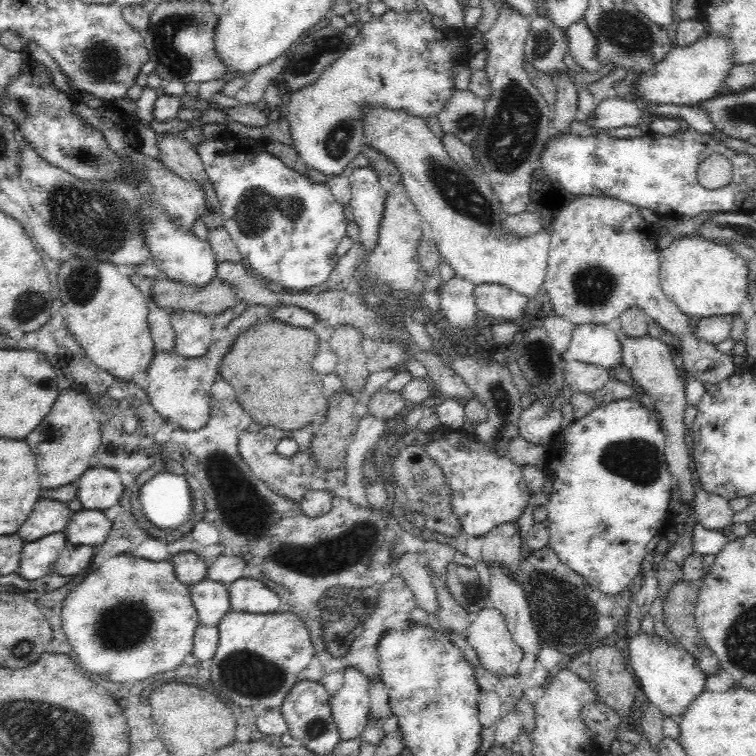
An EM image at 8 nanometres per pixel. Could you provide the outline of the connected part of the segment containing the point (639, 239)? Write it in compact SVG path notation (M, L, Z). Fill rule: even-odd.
M580 195L564 207L548 227L551 236L547 273L543 286L551 297L553 309L572 325L608 325L632 306L640 307L649 319L655 320L661 329L680 339L684 371L698 382L719 384L737 373L732 354L723 354L717 346L697 336L697 328L691 327L689 317L664 296L659 277L659 255L653 223L648 222L639 208L608 196Z

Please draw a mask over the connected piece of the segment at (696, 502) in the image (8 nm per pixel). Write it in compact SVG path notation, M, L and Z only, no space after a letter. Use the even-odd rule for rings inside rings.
M699 482L693 489L693 512L700 524L708 530L722 531L733 522L735 512L731 509L729 500L719 494L706 492Z

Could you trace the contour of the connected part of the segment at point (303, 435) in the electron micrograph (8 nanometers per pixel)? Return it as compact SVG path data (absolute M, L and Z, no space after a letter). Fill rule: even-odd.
M314 423L307 424L295 431L281 431L276 428L258 428L257 431L240 431L238 440L238 450L243 462L250 468L252 474L277 495L282 498L294 501L300 505L306 492L310 490L321 490L332 495L332 498L338 494L338 488L345 484L345 462L338 468L328 469L322 467L313 456L312 438L317 433L318 427ZM283 438L292 438L298 449L296 454L286 458L276 451L276 446Z

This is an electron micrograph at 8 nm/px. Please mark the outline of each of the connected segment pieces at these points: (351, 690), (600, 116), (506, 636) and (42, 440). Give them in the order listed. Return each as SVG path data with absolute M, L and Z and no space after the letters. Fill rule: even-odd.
M345 666L342 686L331 695L332 716L338 725L342 741L360 737L369 726L370 679L358 667Z
M612 96L599 102L595 119L589 124L598 128L613 129L626 126L640 126L643 123L644 111L634 101Z
M489 606L474 614L471 623L468 625L465 637L474 647L480 662L486 670L499 675L503 680L506 675L513 676L513 674L518 672L523 650L520 645L513 641L514 637L512 637L512 633L508 629L506 619L498 608Z
M74 389L60 391L52 412L44 420L44 426L40 424L26 438L32 452L36 454L40 484L42 488L48 488L48 490L54 490L78 480L80 474L84 474L84 471L95 464L95 457L101 445L100 421L95 418L96 412L91 398Z

